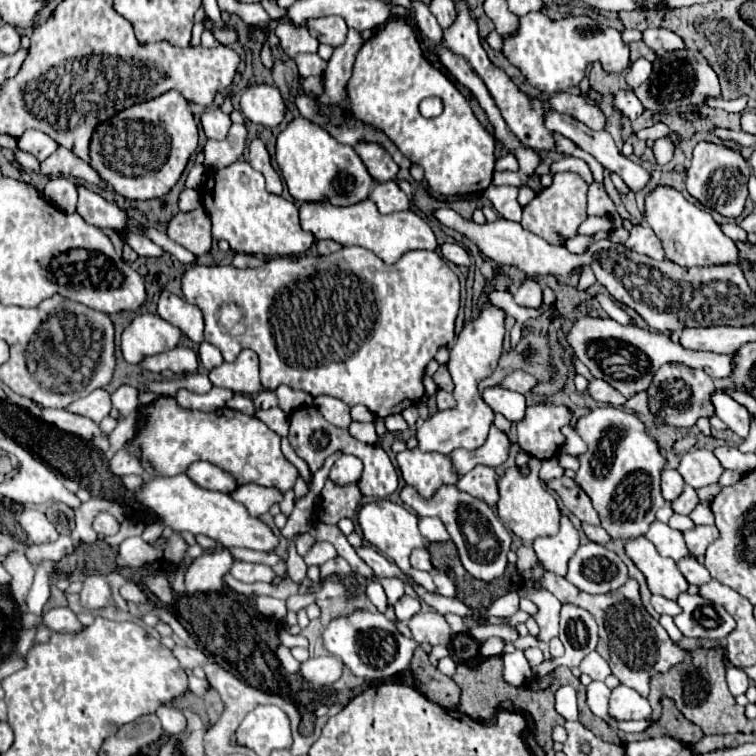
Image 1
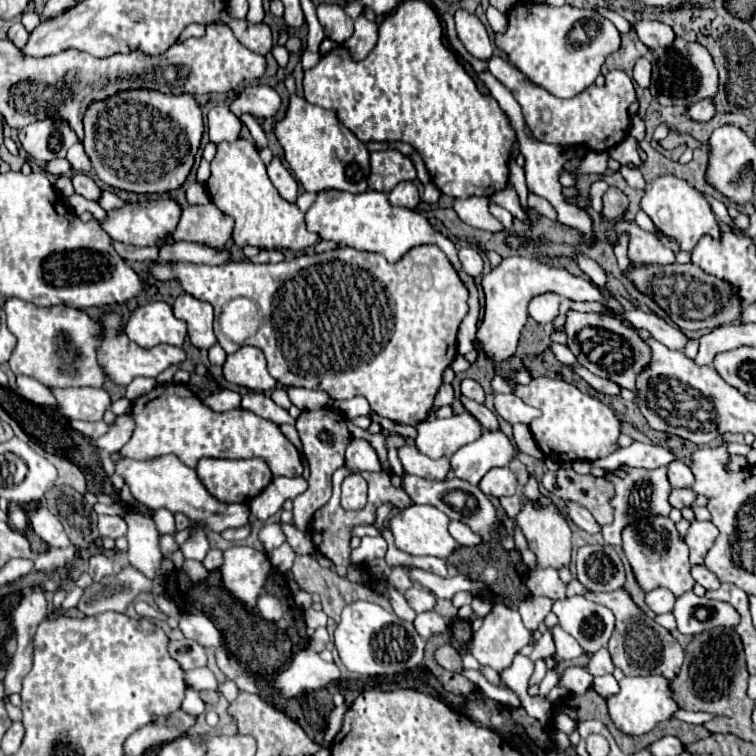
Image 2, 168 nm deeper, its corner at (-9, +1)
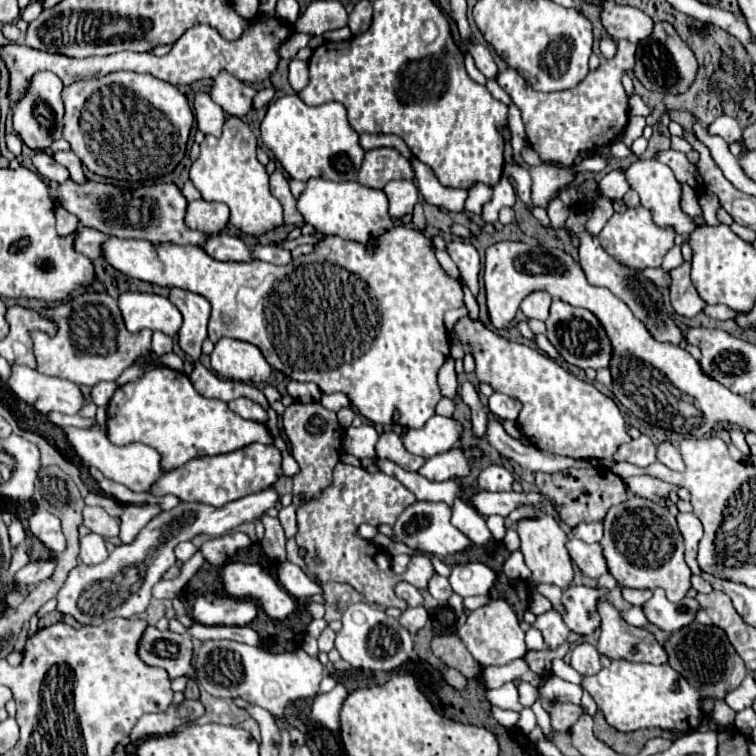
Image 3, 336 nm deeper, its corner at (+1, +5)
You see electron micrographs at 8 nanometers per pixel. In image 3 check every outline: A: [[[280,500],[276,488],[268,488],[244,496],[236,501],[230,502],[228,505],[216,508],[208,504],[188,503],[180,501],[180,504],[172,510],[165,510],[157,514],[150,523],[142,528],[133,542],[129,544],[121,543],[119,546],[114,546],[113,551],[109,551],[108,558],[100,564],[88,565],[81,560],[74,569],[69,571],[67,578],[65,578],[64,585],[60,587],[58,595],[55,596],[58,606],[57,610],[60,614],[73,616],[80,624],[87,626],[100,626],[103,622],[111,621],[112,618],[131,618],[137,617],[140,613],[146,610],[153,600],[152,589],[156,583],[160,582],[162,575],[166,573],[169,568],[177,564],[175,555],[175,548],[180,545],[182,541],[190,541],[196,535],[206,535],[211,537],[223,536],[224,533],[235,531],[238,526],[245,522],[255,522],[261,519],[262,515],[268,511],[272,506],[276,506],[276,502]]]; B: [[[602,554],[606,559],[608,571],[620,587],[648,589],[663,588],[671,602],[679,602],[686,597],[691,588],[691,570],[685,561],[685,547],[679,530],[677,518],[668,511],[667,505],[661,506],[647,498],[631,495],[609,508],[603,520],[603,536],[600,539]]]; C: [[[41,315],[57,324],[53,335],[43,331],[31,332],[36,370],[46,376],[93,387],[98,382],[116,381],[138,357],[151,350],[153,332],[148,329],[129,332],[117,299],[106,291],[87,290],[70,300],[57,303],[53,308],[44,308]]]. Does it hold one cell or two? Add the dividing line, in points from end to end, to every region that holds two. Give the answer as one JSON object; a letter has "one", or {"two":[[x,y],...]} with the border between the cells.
{"A":"one","B":"one","C":"one"}

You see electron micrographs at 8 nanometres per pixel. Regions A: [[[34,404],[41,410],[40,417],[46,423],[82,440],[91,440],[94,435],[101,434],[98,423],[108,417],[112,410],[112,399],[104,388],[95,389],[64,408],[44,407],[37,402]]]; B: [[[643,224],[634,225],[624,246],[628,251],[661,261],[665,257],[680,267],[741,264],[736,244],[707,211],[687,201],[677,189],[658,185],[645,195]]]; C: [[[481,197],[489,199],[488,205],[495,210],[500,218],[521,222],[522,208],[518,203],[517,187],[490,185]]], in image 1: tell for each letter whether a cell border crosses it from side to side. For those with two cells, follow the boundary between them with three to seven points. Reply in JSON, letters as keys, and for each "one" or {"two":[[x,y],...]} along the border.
{"A":{"two":[[63,408],[88,417],[97,424]]},"B":{"two":[[645,221],[660,242],[665,256]]},"C":"one"}

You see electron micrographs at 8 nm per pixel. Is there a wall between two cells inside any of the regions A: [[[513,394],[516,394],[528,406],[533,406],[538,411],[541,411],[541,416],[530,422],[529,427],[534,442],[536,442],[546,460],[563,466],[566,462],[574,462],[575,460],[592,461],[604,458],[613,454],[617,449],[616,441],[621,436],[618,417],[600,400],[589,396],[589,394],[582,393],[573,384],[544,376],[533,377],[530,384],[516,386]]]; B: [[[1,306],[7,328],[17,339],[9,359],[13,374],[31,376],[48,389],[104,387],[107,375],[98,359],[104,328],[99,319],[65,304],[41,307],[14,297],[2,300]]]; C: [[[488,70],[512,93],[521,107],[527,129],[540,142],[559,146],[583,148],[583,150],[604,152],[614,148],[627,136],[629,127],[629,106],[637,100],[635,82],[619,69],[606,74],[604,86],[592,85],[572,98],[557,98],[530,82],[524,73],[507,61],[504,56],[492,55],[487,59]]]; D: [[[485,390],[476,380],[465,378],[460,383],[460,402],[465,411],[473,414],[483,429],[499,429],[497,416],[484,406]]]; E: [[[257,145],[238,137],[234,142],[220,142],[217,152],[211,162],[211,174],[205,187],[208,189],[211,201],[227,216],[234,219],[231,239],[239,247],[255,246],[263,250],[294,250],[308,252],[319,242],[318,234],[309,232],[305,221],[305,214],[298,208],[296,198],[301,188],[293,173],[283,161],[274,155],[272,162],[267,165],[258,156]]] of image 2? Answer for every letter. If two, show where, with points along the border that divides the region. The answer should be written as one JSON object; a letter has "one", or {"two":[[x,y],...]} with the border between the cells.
{"A":"one","B":"one","C":"one","D":{"two":[[462,395],[473,399],[483,403]]},"E":{"two":[[266,165],[265,170],[273,187],[285,199],[294,202]]}}

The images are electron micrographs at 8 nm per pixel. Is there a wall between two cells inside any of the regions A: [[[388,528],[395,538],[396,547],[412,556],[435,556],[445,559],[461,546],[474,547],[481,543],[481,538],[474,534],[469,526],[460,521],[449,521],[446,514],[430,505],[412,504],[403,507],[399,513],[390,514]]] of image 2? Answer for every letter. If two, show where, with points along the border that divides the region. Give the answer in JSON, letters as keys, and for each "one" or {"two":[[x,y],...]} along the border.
{"A":{"two":[[449,521],[446,527],[447,531],[459,546]]}}

